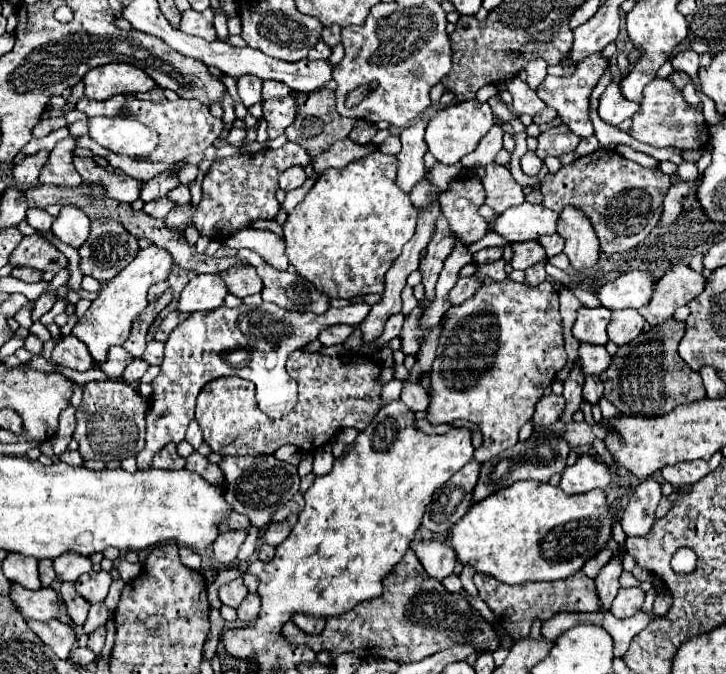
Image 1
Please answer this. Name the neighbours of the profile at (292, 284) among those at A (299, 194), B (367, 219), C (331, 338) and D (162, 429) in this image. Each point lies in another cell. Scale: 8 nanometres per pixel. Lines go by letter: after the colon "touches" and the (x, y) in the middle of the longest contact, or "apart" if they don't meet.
A: apart
B: touches (312, 284)
C: apart
D: touches (295, 310)

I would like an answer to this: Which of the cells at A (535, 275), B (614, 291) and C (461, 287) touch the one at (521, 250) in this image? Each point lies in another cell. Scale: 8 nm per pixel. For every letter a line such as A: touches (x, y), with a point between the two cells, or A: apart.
A: touches (536, 264)
B: apart
C: apart

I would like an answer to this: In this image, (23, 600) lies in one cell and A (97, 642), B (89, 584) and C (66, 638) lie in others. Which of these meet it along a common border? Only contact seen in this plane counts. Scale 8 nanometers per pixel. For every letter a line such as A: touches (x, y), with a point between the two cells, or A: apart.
A: apart
B: apart
C: touches (41, 620)

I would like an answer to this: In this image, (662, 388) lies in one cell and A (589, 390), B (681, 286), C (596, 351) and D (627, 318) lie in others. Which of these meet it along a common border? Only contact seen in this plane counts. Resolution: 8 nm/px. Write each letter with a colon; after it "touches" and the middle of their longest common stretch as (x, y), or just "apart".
A: touches (603, 385)
B: touches (662, 323)
C: touches (607, 366)
D: touches (630, 341)

